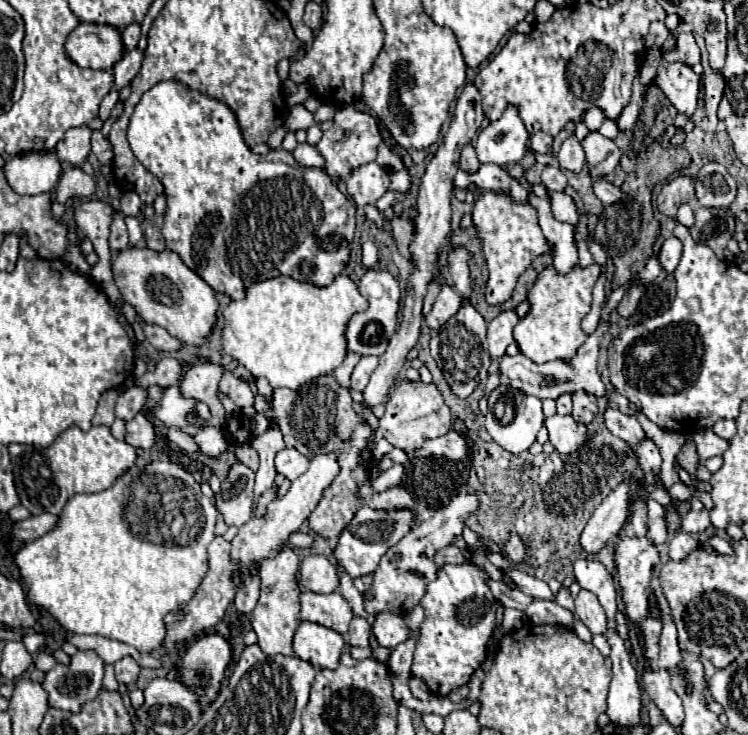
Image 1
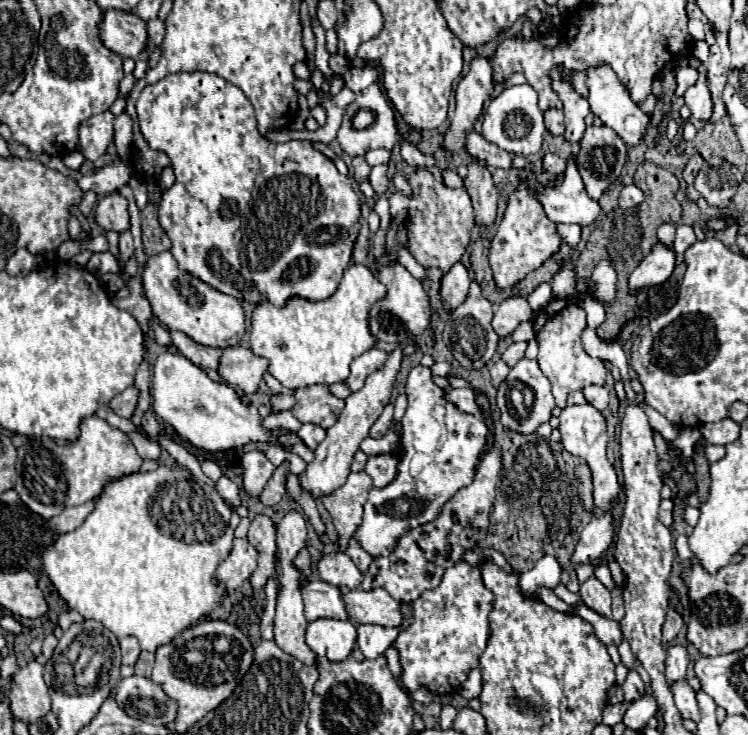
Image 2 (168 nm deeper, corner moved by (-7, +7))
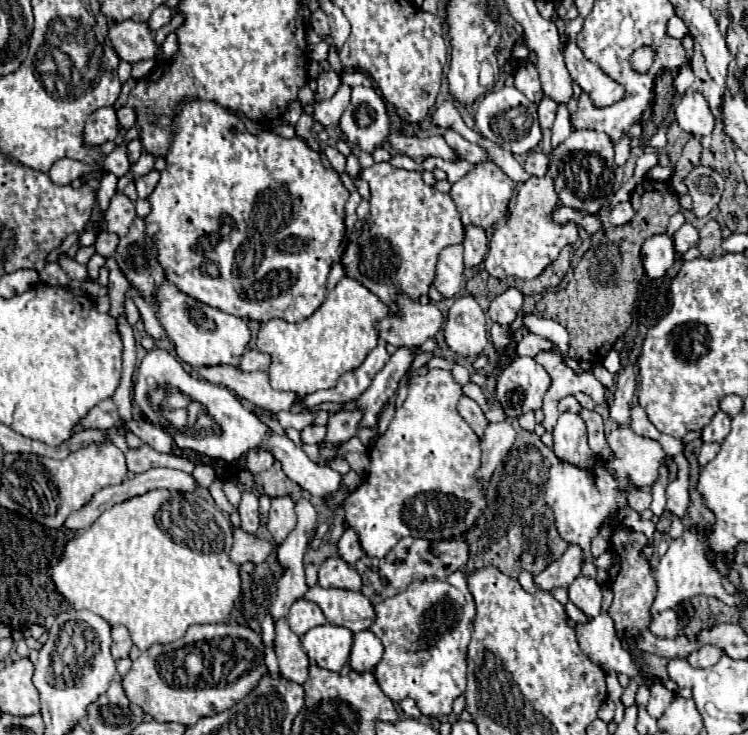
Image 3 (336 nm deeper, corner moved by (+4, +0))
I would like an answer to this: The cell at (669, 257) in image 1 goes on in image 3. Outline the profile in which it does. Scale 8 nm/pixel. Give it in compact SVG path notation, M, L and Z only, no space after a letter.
M685 222L677 230L677 234L673 234L673 240L675 240L675 250L679 254L685 254L689 248L693 248L693 246L699 244L699 232L697 232L695 226L691 226L691 224Z

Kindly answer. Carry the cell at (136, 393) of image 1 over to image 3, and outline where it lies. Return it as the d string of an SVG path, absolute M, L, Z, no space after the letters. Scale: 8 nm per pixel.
M111 398L99 402L97 406L93 406L89 410L89 414L79 422L85 430L89 428L113 428L119 422L119 414L117 414L117 406Z

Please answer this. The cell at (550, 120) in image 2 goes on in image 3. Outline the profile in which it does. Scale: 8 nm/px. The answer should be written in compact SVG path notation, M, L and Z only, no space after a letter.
M543 96L543 100L539 102L539 122L541 122L543 130L553 126L555 110L557 110L557 102L553 102L549 96Z

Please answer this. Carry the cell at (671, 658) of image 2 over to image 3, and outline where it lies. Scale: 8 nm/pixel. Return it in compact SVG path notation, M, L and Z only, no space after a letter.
M657 682L657 684L651 686L651 698L649 698L645 710L647 710L653 718L661 718L671 700L673 700L673 692L669 692L663 684Z

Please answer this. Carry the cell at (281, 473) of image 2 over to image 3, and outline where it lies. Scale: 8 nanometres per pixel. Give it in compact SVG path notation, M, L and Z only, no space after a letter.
M275 462L269 470L263 470L261 474L255 476L257 484L263 488L263 492L271 498L281 496L281 494L295 494L297 490L301 490L293 480L289 480L285 476L285 472L281 470L281 464Z

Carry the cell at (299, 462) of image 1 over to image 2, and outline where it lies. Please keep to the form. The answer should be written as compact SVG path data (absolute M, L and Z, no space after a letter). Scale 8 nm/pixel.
M302 425L300 429L298 429L298 439L310 449L310 451L314 451L318 445L320 445L320 441L324 439L324 435L326 435L326 431L324 429L320 429L320 427L316 427L316 425Z

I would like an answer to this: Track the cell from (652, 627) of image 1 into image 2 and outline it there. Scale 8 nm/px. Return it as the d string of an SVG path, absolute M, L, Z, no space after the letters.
M670 609L668 615L666 615L666 621L662 625L662 645L668 645L678 635L678 631L682 629L682 625L684 625L682 617L674 609Z

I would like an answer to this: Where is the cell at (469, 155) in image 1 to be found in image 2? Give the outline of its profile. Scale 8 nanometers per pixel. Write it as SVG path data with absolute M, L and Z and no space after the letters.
M472 161L468 165L468 177L464 179L464 187L472 197L476 223L492 225L494 217L496 217L498 189L492 181L492 175L490 175L488 167L480 161Z

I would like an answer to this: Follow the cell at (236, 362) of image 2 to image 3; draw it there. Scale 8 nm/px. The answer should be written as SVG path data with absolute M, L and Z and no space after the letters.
M253 348L241 358L239 368L245 372L255 372L255 370L269 370L269 364L271 364L271 356Z

